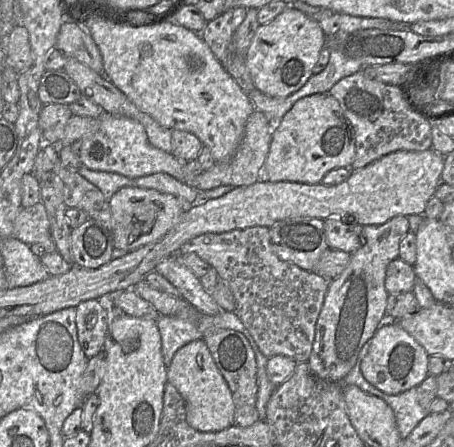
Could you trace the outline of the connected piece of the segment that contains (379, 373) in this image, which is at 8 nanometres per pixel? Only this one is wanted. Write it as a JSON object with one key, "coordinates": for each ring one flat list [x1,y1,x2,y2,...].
{"coordinates":[[385,320,370,340,370,349,361,364,364,378,380,391,397,395,418,387,429,374,429,355,402,327]]}

